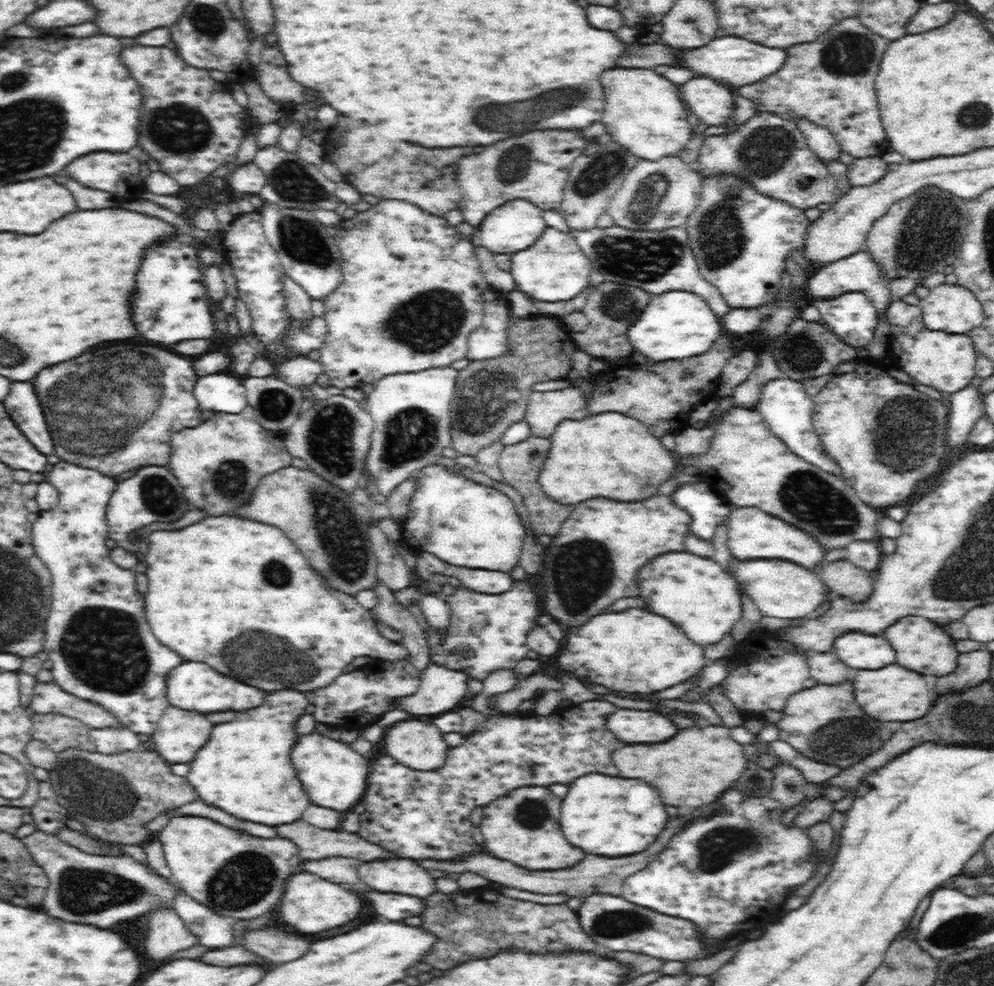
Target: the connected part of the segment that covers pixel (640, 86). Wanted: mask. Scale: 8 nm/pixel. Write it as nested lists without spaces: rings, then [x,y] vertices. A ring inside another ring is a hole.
[[[653,69],[605,70],[599,78],[604,97],[601,122],[614,143],[624,147],[640,160],[656,162],[684,149],[691,139],[692,126],[684,109],[677,85]]]

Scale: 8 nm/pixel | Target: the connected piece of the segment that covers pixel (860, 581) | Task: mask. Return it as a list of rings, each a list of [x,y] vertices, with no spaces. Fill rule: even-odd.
[[[836,560],[822,568],[820,578],[836,594],[852,600],[866,599],[872,592],[873,572],[864,570],[849,560]]]

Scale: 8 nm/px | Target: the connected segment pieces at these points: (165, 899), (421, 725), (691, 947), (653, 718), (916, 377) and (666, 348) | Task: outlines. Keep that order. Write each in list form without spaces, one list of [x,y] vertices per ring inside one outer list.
[[[41,830],[34,831],[21,841],[50,878],[44,897],[46,914],[70,924],[110,930],[114,924],[138,916],[149,916],[158,911],[175,912],[177,900],[186,895],[168,878],[152,873],[146,865],[127,854],[110,857],[85,853],[64,844],[53,832]]]
[[[408,718],[408,722],[398,722],[396,726],[386,730],[386,754],[402,762],[404,766],[421,773],[435,773],[436,770],[448,766],[448,758],[451,756],[451,748],[444,738],[444,731],[440,730],[436,723],[420,722],[414,718]]]
[[[590,894],[582,898],[580,908],[575,912],[580,926],[597,945],[618,952],[637,952],[666,960],[689,962],[705,957],[700,952],[701,946],[696,940],[696,929],[692,928],[692,923],[633,905],[622,896]]]
[[[620,708],[606,718],[608,732],[622,744],[656,744],[672,738],[676,730],[654,712]]]
[[[903,301],[890,305],[887,310],[886,323],[890,330],[887,355],[892,356],[896,366],[902,366],[901,369],[911,376],[916,384],[924,384],[924,386],[930,386],[930,388],[935,388],[943,393],[952,393],[978,380],[975,373],[976,350],[967,335],[946,334],[925,329],[919,306],[910,306]]]
[[[668,292],[660,298],[652,298],[646,310],[626,328],[626,340],[636,354],[642,354],[648,362],[684,360],[706,352],[722,334],[720,321],[704,300],[686,292]]]

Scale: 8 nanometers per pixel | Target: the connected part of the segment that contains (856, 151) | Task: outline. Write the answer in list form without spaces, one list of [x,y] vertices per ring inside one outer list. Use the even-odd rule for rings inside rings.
[[[857,16],[844,18],[814,42],[787,47],[787,64],[782,70],[767,76],[761,82],[742,84],[733,89],[732,95],[758,102],[759,110],[772,113],[789,112],[789,114],[802,114],[806,118],[811,118],[831,131],[839,148],[851,154],[853,158],[881,156],[888,146],[881,125],[874,82],[889,41],[864,26]]]

